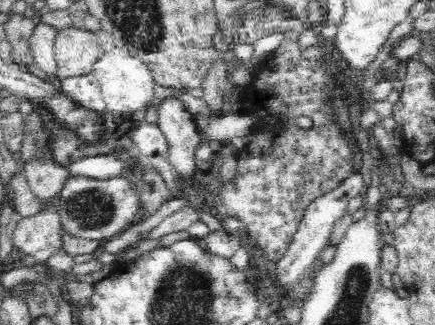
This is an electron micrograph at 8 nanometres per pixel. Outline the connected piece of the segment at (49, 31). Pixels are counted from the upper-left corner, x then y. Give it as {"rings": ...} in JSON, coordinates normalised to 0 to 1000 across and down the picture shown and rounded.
{"rings":[[[85,68],[69,120],[69,154],[76,191],[99,225],[129,225],[124,178],[124,114],[131,89],[122,80]]]}

